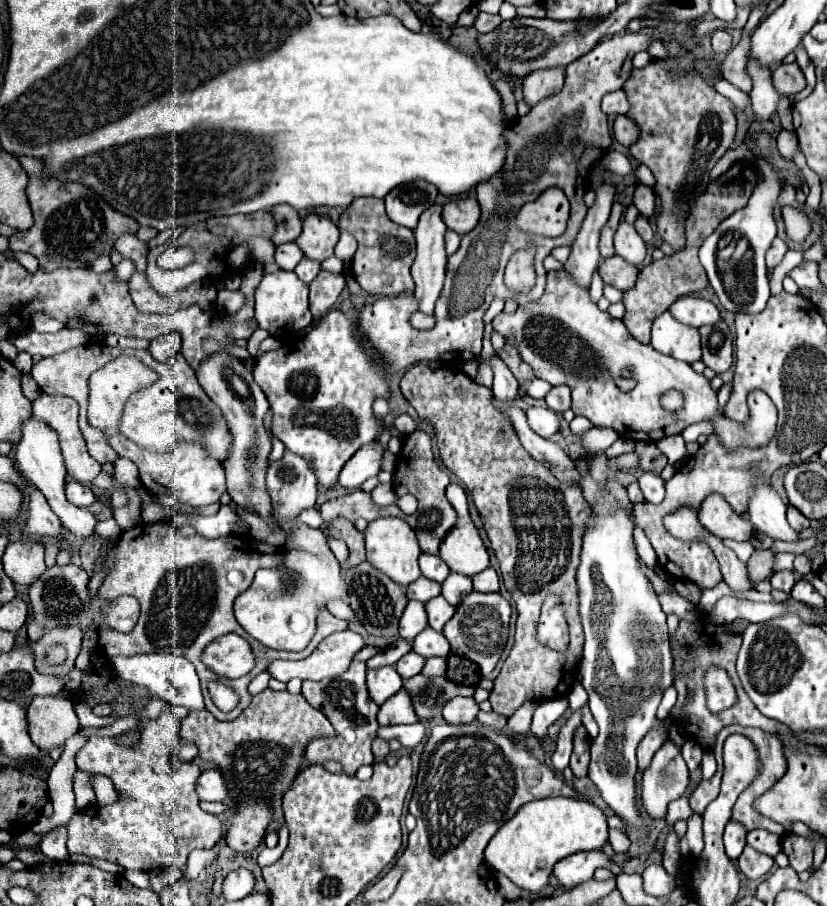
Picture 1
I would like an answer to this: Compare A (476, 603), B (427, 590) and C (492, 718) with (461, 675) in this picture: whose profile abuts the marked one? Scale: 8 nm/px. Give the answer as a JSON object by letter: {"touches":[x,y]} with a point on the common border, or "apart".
{"A":{"touches":[470,660]},"B":"apart","C":"apart"}

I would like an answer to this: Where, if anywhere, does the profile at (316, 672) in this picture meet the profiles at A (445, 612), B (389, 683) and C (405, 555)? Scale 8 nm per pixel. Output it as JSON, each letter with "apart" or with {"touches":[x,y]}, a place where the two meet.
{"A":"apart","B":"apart","C":"apart"}

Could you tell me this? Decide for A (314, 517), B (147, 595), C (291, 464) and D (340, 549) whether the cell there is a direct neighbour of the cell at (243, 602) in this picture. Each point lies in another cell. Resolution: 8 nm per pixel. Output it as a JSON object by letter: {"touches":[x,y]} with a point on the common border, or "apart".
{"A":{"touches":[307,524]},"B":{"touches":[244,591]},"C":{"touches":[287,520]},"D":{"touches":[333,553]}}

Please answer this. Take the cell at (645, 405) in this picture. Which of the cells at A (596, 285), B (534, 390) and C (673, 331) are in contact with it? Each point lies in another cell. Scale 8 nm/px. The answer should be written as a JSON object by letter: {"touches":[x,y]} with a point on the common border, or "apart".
{"A":{"touches":[590,297]},"B":{"touches":[545,381]},"C":{"touches":[667,354]}}

